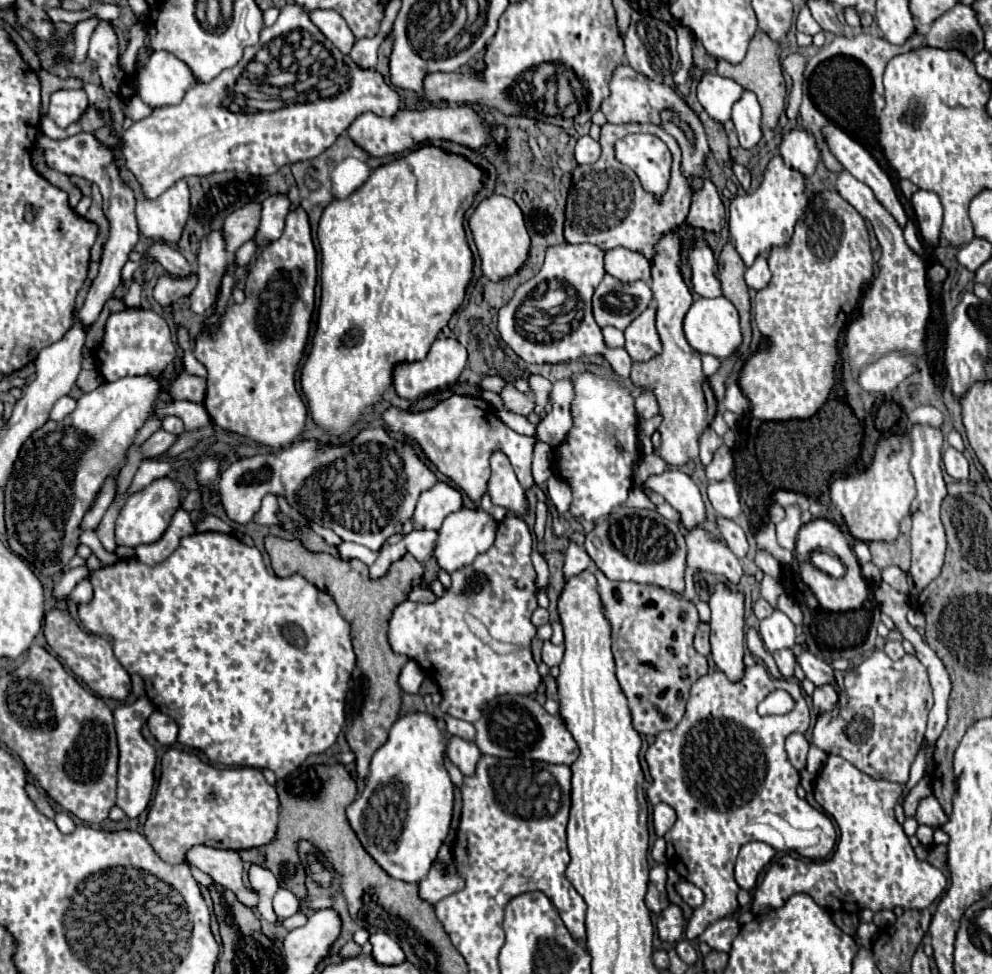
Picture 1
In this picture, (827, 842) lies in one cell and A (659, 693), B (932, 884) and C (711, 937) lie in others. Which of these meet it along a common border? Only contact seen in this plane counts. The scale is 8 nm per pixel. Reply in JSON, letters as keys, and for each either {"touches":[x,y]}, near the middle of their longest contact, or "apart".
{"A":{"touches":[685,706]},"B":{"touches":[836,840]},"C":{"touches":[713,923]}}

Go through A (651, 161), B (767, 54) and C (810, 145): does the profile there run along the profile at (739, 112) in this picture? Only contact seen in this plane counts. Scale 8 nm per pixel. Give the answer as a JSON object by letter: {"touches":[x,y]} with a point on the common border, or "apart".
{"A":"apart","B":{"touches":[758,103]},"C":"apart"}

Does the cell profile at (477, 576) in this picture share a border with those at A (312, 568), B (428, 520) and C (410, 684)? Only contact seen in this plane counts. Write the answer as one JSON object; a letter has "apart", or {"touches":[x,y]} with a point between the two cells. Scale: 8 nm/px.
{"A":{"touches":[387,631]},"B":"apart","C":{"touches":[419,665]}}

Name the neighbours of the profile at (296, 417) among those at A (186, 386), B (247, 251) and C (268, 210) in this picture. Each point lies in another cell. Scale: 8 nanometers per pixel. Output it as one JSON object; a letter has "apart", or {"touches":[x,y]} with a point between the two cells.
{"A":{"touches":[205,390]},"B":{"touches":[255,255]},"C":{"touches":[282,232]}}

